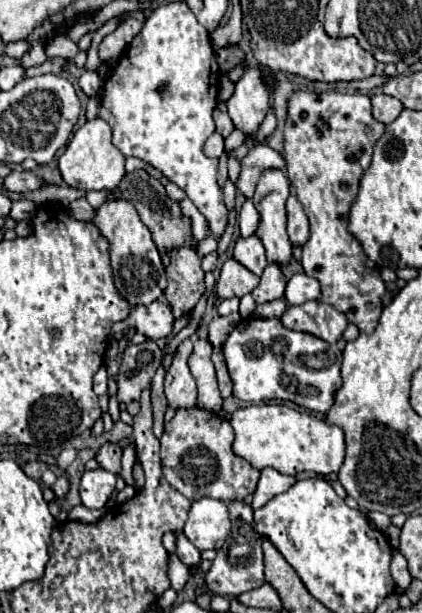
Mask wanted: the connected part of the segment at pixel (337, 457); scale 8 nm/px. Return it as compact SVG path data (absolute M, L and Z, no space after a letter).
M248 405L232 415L232 427L236 433L234 453L252 463L256 469L272 467L286 475L300 471L338 473L344 463L344 431L338 425L330 425L324 419L310 415L308 411L296 411L288 405Z

